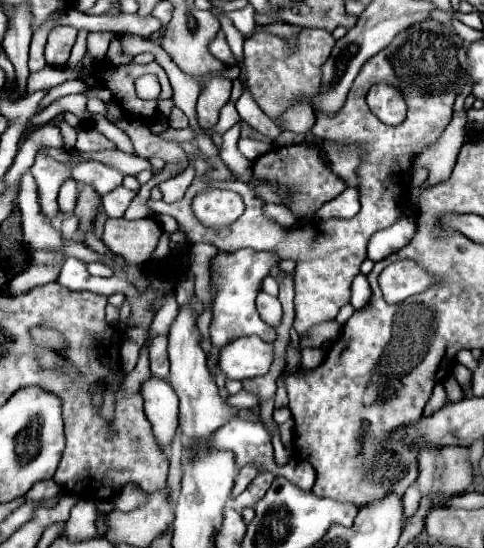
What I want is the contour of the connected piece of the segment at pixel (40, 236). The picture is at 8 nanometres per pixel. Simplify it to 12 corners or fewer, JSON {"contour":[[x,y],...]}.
{"contour":[[30,172],[20,178],[24,246],[80,260],[102,256],[82,242],[64,240],[42,214]]}

